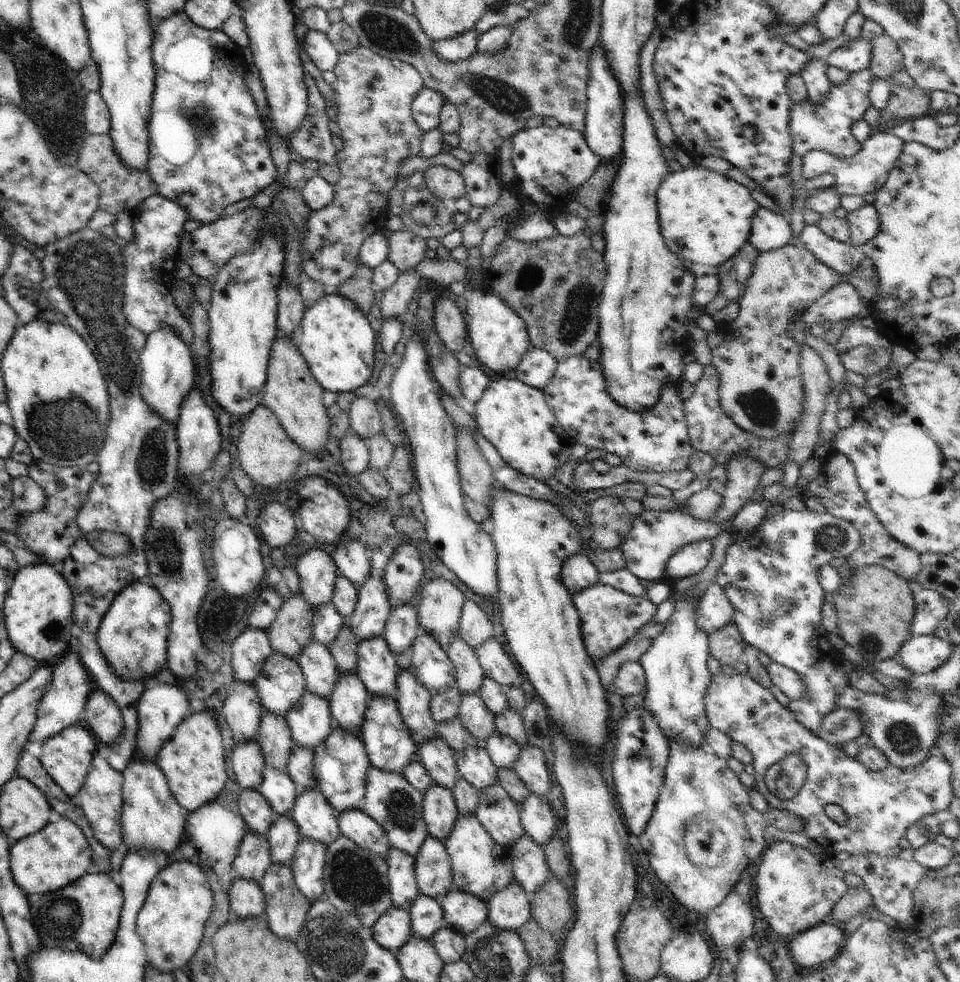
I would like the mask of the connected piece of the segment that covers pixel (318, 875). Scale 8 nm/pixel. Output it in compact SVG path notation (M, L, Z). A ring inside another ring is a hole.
M301 839L291 862L294 882L311 903L324 897L324 867L329 846L316 840Z

